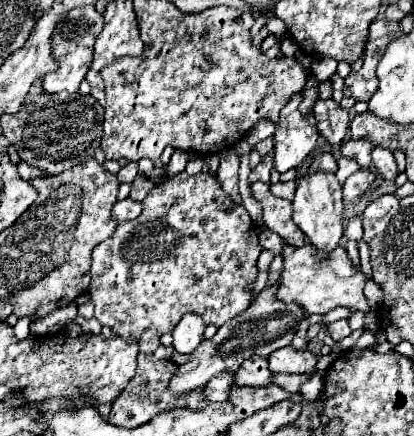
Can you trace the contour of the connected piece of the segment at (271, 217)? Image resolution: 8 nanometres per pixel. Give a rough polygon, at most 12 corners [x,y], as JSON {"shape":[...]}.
{"shape":[[266,183],[250,185],[264,225],[290,245],[308,239],[292,223],[292,203]]}

